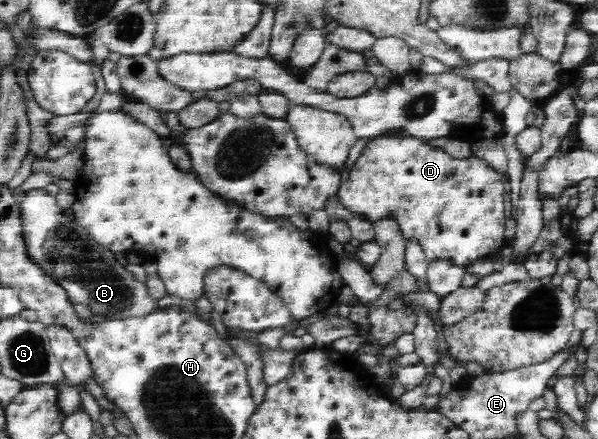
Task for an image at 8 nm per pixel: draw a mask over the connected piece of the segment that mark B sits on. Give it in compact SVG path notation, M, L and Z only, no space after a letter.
M34 188L24 193L18 201L22 210L22 226L24 245L32 264L36 265L46 279L50 279L54 285L64 290L69 303L84 304L90 310L89 318L96 318L100 323L108 320L126 320L126 318L144 318L150 316L152 312L158 310L158 300L154 300L148 292L148 287L142 282L134 279L132 272L128 272L124 266L124 261L119 261L113 252L100 247L90 236L82 233L82 228L77 228L72 223L72 218L68 211L63 211L56 198L51 196L45 189Z

